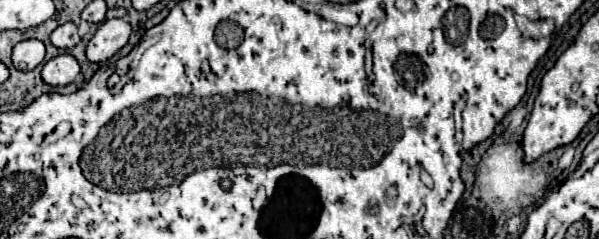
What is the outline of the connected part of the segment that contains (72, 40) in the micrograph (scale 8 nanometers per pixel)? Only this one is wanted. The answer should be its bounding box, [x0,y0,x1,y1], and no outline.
[50,22,80,50]

